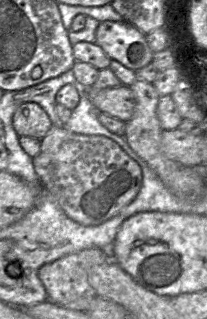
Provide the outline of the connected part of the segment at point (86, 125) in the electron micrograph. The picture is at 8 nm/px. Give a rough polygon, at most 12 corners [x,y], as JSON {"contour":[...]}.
{"contour":[[86,89],[62,125],[72,133],[101,135],[122,146],[130,158],[141,159],[126,145],[124,136],[112,133],[98,120]]}

